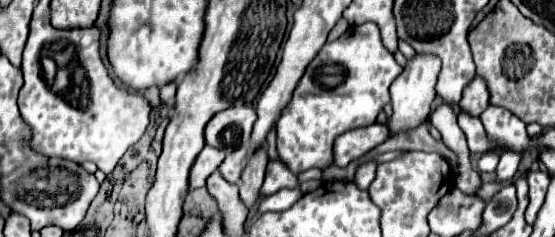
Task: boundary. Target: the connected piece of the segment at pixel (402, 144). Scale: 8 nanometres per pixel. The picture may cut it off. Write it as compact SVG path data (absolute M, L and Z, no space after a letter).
M417 127L417 131L409 131L409 135L397 135L397 139L387 139L379 147L371 149L371 153L387 153L397 149L409 149L409 151L427 151L427 153L439 153L443 159L449 161L449 165L455 169L459 165L457 153L451 151L441 139L433 139L427 127Z

